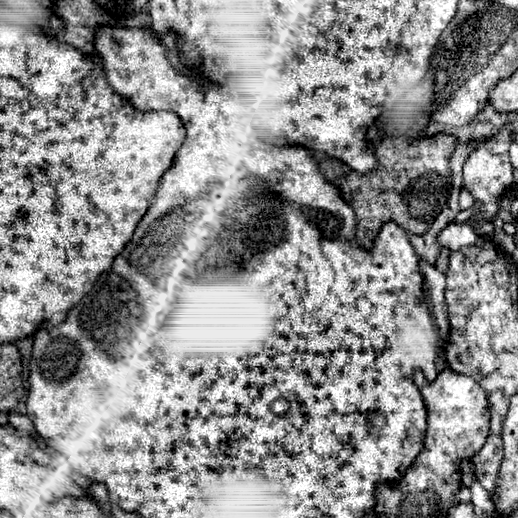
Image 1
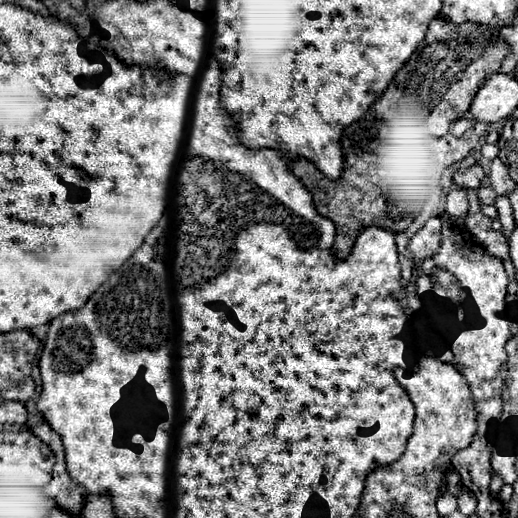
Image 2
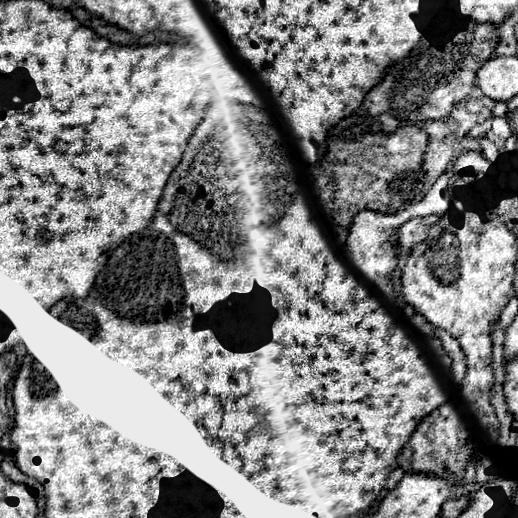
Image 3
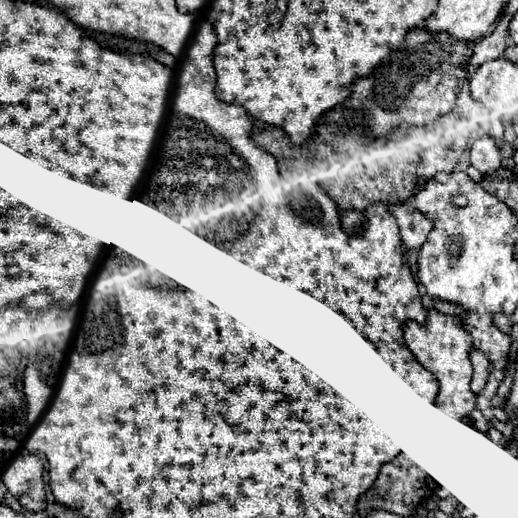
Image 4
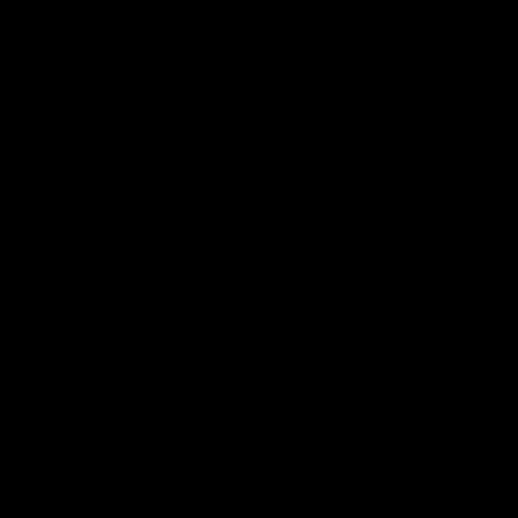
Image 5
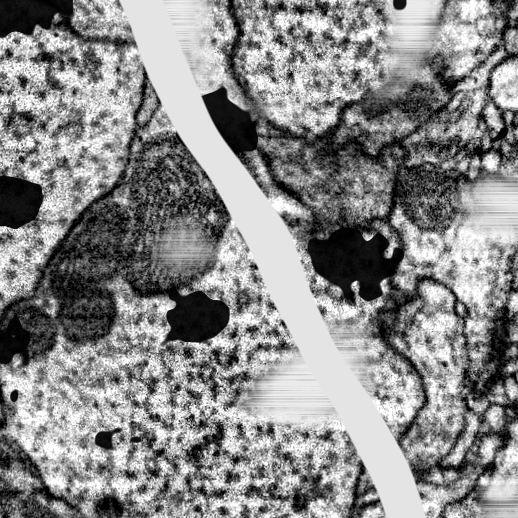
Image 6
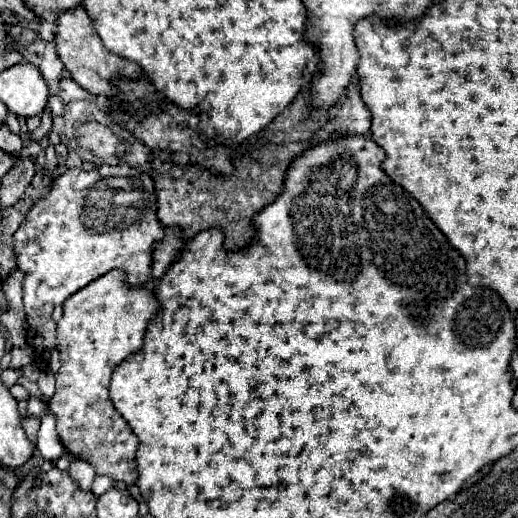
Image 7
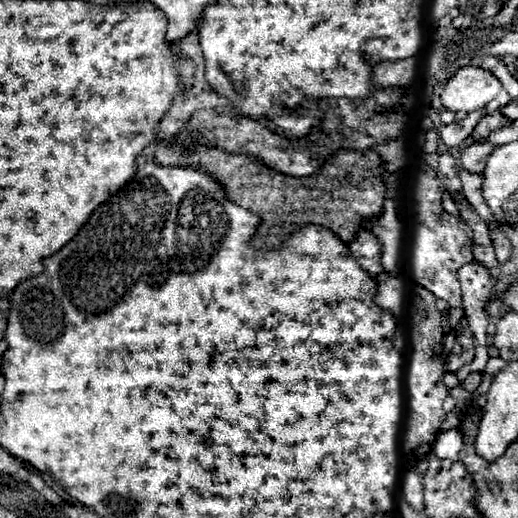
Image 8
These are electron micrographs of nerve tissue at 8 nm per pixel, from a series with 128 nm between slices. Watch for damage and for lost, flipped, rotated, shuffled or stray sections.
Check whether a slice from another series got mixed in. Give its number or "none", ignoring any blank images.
none

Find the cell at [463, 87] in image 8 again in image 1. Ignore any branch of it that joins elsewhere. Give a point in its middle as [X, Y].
[515, 94]

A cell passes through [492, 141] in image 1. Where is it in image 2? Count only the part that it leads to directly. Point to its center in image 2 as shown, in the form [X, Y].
[473, 179]

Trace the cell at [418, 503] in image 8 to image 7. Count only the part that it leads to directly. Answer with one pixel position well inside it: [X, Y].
[83, 474]

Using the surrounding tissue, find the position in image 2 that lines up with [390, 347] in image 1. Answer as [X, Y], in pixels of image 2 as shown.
[369, 353]

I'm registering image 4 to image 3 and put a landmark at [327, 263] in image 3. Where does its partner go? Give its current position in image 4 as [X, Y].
[322, 268]

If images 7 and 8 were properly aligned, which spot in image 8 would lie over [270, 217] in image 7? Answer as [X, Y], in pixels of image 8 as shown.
[263, 218]

